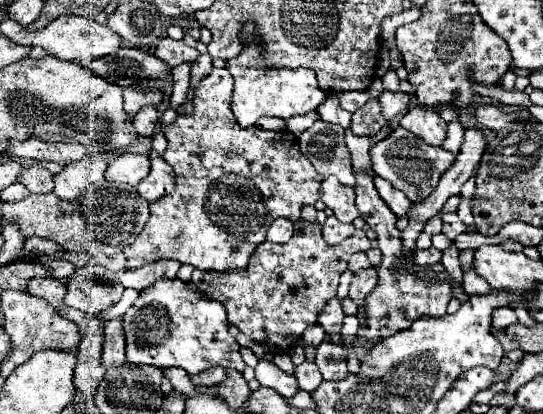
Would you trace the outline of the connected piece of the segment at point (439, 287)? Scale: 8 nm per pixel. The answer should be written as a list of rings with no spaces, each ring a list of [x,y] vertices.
[[[373,171],[371,173],[359,173],[357,175],[357,187],[355,187],[355,193],[357,193],[357,209],[361,213],[361,217],[367,221],[367,225],[377,233],[377,241],[379,241],[379,249],[383,253],[381,257],[381,263],[375,267],[377,271],[377,285],[375,289],[365,297],[365,303],[363,303],[363,321],[359,321],[359,331],[355,335],[355,343],[377,343],[379,339],[385,339],[389,335],[395,335],[403,329],[409,329],[411,323],[415,319],[419,319],[421,315],[431,315],[431,317],[441,317],[445,315],[447,311],[447,303],[449,299],[453,297],[453,285],[451,281],[441,281],[441,279],[421,279],[415,271],[411,271],[413,267],[413,253],[407,251],[403,247],[403,241],[401,241],[401,231],[397,229],[397,215],[393,215],[393,211],[389,211],[389,207],[383,203],[383,199],[379,197],[375,185],[373,185]]]

